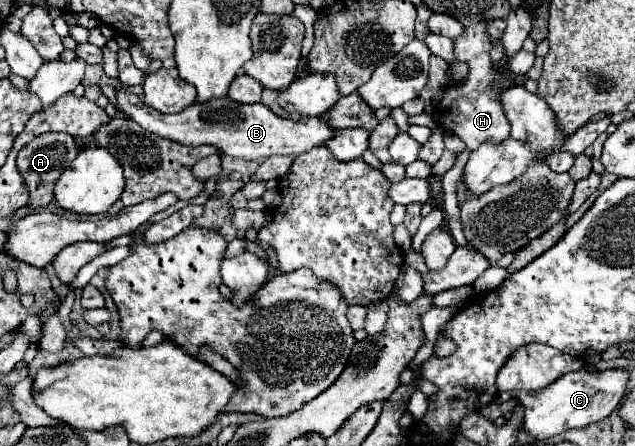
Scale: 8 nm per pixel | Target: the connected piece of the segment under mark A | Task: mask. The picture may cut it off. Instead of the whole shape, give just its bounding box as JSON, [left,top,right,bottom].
[16,133,80,209]

